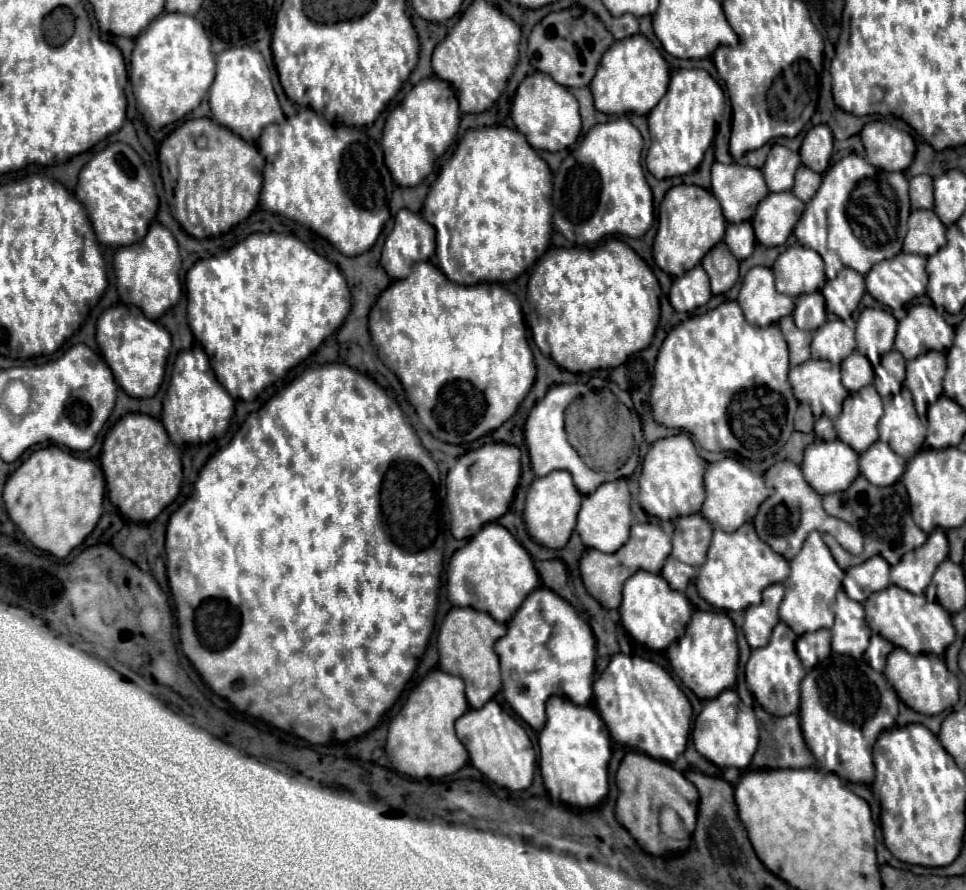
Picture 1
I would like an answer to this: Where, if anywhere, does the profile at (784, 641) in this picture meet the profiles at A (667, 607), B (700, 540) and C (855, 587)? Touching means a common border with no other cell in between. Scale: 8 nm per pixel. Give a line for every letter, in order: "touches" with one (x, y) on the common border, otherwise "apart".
A: apart
B: apart
C: apart

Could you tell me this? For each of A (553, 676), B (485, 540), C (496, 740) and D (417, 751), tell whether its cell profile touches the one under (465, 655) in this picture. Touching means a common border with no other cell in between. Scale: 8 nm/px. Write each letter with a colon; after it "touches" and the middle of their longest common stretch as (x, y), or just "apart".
A: touches (498, 657)
B: touches (482, 611)
C: touches (481, 707)
D: touches (461, 679)

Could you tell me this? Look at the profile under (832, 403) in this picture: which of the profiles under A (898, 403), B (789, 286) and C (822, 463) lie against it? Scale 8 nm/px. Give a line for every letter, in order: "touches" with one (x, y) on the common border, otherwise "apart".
A: apart
B: apart
C: apart

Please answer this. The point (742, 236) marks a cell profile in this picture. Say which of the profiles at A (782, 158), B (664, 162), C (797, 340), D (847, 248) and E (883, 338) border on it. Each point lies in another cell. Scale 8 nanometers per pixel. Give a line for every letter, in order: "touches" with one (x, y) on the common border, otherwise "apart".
A: apart
B: apart
C: apart
D: apart
E: apart

